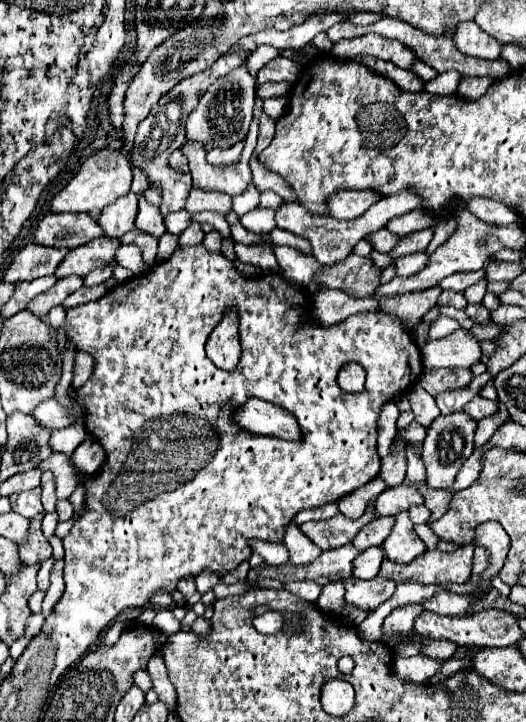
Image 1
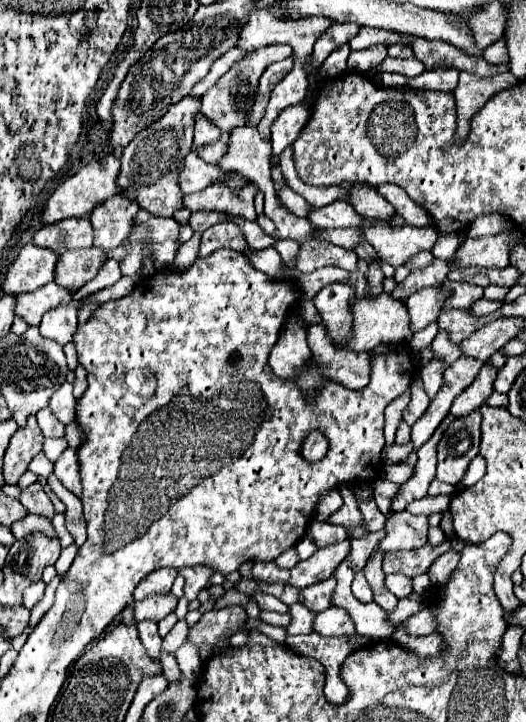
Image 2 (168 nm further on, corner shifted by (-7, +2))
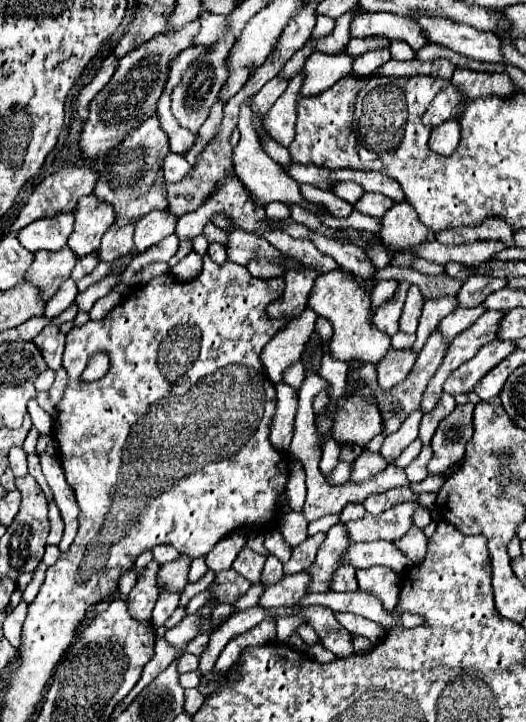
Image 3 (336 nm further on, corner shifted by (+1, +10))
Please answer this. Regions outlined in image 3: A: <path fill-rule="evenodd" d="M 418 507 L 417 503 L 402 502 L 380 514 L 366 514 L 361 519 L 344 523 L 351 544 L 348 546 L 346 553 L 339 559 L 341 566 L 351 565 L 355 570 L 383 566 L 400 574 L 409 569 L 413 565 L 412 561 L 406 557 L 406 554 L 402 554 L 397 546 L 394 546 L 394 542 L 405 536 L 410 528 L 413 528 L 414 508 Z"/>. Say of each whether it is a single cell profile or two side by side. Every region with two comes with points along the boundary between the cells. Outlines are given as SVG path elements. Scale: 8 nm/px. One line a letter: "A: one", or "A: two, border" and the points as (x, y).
A: two, border (393, 542), (380, 539), (351, 543)

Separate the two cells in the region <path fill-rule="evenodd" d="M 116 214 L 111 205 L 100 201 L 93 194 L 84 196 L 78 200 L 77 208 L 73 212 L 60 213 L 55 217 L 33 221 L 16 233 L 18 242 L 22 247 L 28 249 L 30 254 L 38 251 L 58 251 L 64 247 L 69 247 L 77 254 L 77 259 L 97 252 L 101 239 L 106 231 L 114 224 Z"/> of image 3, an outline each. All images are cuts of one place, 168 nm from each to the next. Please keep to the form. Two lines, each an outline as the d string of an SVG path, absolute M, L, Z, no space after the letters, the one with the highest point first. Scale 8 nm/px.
M90 194L78 200L73 215L74 227L67 241L67 247L77 254L77 259L81 259L97 252L104 233L114 224L116 214L111 205Z
M73 212L60 213L55 217L33 221L16 236L30 254L45 250L58 251L67 246L74 220Z

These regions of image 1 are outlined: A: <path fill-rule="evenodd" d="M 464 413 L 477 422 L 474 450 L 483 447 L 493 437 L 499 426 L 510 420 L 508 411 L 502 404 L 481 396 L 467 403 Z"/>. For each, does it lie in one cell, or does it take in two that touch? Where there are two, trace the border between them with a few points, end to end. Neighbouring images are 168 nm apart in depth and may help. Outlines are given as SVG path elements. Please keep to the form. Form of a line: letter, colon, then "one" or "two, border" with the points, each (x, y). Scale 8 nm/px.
A: two, border (499, 403), (497, 405), (498, 411), (495, 414), (481, 418), (477, 422)

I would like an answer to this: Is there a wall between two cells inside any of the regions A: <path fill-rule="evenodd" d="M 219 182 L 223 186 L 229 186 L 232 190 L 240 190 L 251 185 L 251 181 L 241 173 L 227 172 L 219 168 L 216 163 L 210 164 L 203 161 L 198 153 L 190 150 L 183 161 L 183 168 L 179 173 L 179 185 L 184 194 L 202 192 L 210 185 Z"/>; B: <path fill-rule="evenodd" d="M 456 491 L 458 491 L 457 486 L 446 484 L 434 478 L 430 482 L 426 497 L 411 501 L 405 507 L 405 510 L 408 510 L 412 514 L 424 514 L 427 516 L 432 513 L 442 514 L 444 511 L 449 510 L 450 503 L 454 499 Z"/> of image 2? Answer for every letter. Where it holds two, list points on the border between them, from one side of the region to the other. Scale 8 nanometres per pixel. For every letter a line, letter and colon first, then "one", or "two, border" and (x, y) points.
A: one
B: two, border (455, 493), (441, 494), (427, 495)

